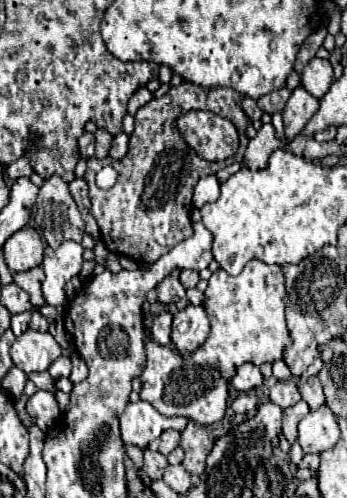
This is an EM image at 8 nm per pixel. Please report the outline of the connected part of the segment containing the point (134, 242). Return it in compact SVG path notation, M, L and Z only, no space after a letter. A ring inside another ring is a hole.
M183 81L179 87L171 87L161 99L151 99L135 113L135 131L129 141L129 153L115 161L111 157L87 159L87 171L83 179L89 185L91 215L95 217L101 241L115 255L125 255L137 263L153 263L161 255L169 253L177 243L193 235L189 213L193 209L191 195L193 187L201 177L215 175L219 169L241 161L249 137L245 129L249 117L241 107L241 95L227 87L203 89L199 85ZM191 110L207 110L229 119L241 137L239 151L225 161L205 161L201 159L181 137L175 127L177 119ZM103 167L113 167L117 171L117 183L111 189L99 189L95 175Z

